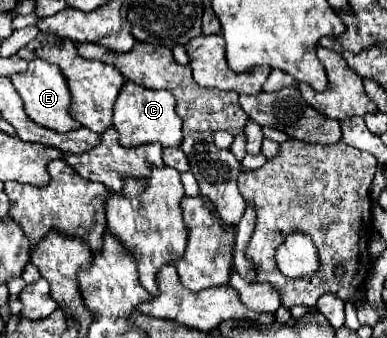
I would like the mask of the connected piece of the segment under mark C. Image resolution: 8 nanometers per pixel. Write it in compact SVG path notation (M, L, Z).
M126 82L114 106L114 128L120 134L122 146L140 146L148 142L160 142L164 148L180 148L182 122L176 116L176 100L168 90L150 90L134 82Z

